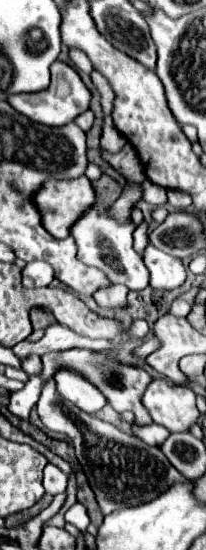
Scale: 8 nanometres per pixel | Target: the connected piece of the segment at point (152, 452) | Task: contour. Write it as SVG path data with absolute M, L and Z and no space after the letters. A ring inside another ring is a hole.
M50 379L50 382L42 388L36 410L42 424L48 430L64 432L66 436L72 438L76 448L76 458L84 468L84 474L90 482L90 488L96 494L96 502L104 516L120 508L152 502L154 498L164 494L170 486L178 482L188 482L188 478L178 474L178 470L174 470L174 466L166 462L166 456L160 452L158 446L148 446L140 438L122 432L114 424L90 416L78 410L72 402L62 400L62 396L56 390L54 379Z

